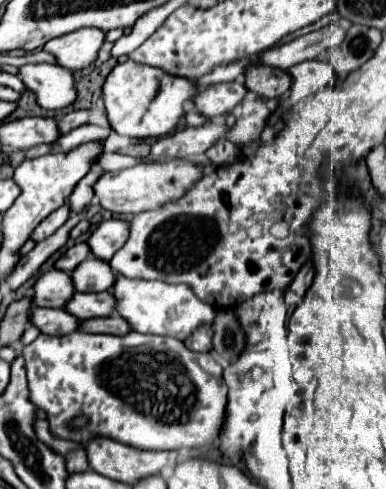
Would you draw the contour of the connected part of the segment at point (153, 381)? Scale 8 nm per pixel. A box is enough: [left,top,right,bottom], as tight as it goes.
[23,332,227,450]

